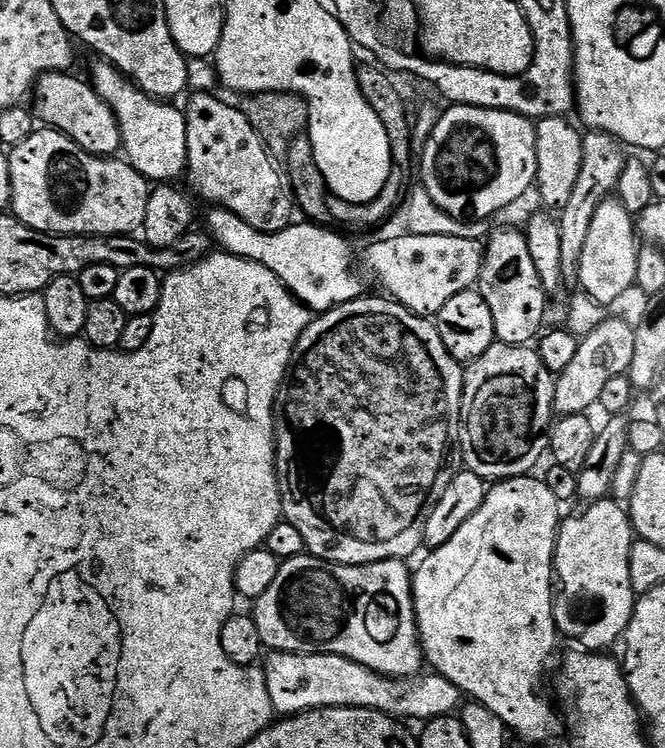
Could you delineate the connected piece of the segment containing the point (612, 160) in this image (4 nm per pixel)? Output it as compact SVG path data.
M589 131L584 136L582 146L582 170L578 174L578 183L570 193L570 202L559 209L560 234L562 236L562 281L576 282L580 279L580 259L586 247L586 233L590 231L590 222L594 222L594 210L616 191L622 178L622 170L626 163L625 149L614 136L604 132Z

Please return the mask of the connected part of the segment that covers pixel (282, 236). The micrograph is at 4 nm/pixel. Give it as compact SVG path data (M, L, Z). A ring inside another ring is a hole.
M212 206L207 210L209 212L206 232L223 251L229 252L231 256L266 266L266 270L270 270L270 274L280 279L287 286L288 291L313 313L328 312L331 308L337 308L351 300L358 300L365 295L366 288L363 282L352 273L352 248L336 233L339 231L316 222L303 222L304 224L293 222L277 232L260 232L254 226L250 226L250 222L242 222L238 214L225 208Z

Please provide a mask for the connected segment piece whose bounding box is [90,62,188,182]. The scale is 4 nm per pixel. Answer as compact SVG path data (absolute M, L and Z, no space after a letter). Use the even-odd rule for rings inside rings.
M107 62L96 63L100 64L96 64L93 66L92 76L90 75L90 83L92 87L96 89L96 93L100 95L100 97L103 98L110 107L112 107L112 112L113 114L115 114L116 121L118 122L118 126L120 127L120 142L122 145L122 152L126 157L127 163L132 165L132 169L134 169L134 171L141 172L145 180L149 182L176 182L176 179L178 179L179 176L181 179L181 177L185 175L186 169L188 167L188 151L186 150L186 118L184 117L183 111L181 111L179 107L176 109L174 106L175 103L165 102L163 100L156 99L156 97L154 96L146 95L146 93L140 91L140 89L137 88L136 85L133 84L132 81L129 80L128 77L120 71L120 69L113 68L111 64Z

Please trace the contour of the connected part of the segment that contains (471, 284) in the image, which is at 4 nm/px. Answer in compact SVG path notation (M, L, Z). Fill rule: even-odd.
M401 234L370 245L364 256L364 268L385 288L383 291L403 308L416 316L435 318L442 306L454 298L454 294L462 294L477 287L484 249L485 245L474 238Z

